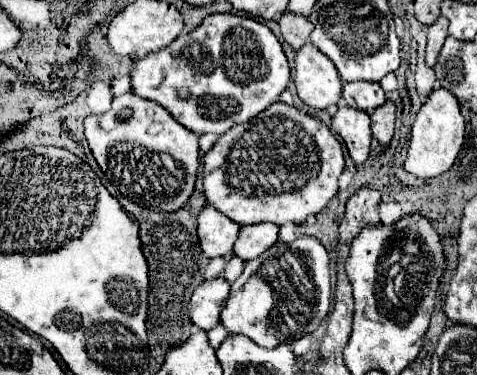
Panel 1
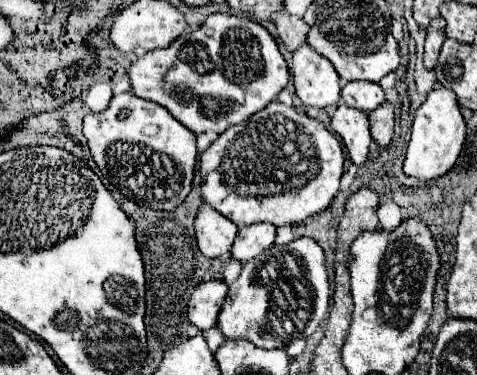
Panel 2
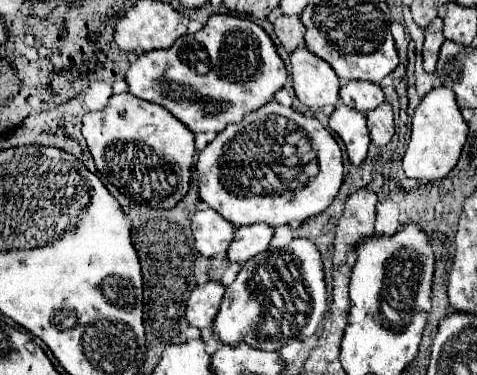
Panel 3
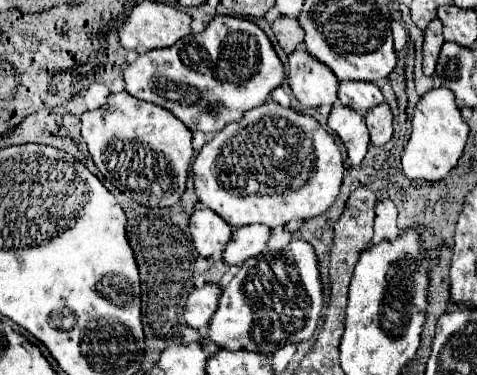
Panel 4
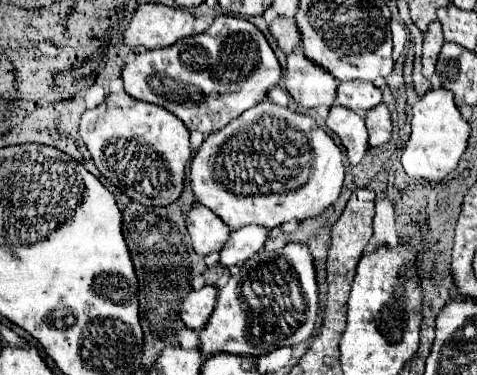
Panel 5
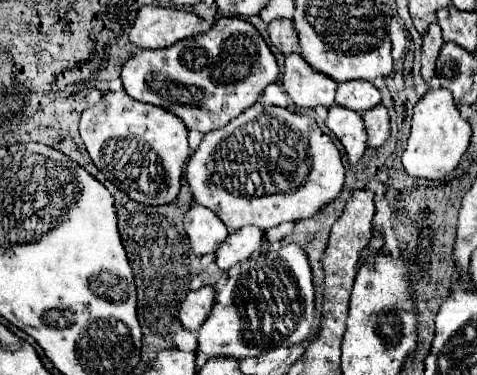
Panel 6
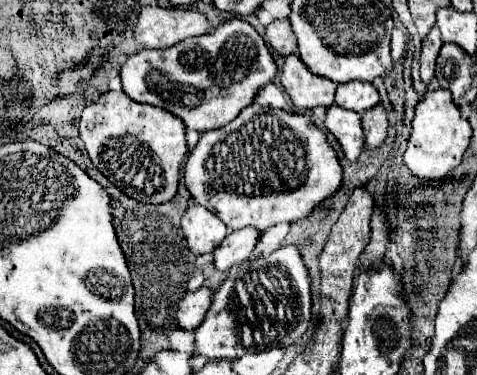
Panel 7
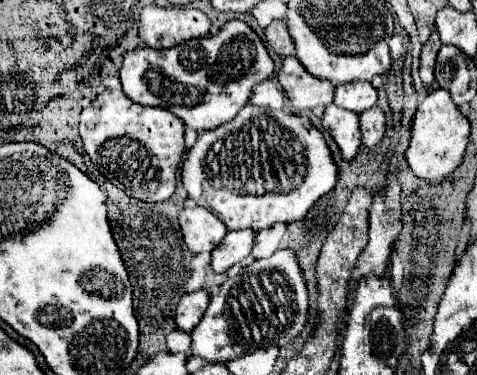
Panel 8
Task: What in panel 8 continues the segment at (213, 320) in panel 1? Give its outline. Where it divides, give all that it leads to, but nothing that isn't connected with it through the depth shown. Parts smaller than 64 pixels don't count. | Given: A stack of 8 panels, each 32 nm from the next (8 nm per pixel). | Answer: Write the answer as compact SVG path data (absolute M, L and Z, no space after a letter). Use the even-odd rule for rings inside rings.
M204 288L184 294L176 308L176 326L184 332L192 332L192 328L200 322L200 316L204 316L204 308L208 308L208 300L210 294Z

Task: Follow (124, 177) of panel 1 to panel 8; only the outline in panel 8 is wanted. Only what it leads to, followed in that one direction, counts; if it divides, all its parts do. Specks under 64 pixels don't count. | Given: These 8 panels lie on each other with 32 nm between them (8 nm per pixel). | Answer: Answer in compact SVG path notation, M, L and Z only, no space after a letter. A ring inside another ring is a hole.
M106 90L82 110L80 136L94 168L128 196L142 202L162 202L174 194L186 146L184 124L172 112L140 106L122 90Z

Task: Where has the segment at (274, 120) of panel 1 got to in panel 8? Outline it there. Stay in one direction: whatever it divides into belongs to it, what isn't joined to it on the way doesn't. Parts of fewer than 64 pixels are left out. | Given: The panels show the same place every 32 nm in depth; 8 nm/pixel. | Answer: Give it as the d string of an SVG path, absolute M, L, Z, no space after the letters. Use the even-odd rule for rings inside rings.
M246 104L230 124L206 130L198 136L198 142L186 152L180 178L188 196L216 214L228 230L252 228L258 232L278 222L290 224L302 220L308 214L308 208L338 184L338 164L334 162L324 134L310 122L310 118Z

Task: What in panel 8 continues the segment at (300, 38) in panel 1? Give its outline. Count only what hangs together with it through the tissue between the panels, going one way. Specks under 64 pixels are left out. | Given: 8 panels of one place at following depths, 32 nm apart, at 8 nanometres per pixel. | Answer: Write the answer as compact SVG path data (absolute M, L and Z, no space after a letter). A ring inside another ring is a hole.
M274 20L264 30L264 36L278 56L284 58L284 56L292 56L296 52L296 46L292 44L292 38L290 38L290 32L288 32L288 26L284 20Z

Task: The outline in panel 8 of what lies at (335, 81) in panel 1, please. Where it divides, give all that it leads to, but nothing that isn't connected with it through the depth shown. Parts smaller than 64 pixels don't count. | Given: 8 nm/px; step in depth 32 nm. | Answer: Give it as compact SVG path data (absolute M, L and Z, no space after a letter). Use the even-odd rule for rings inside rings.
M296 56L284 58L284 64L278 72L278 82L298 110L312 110L316 106L326 108L334 102L332 82L314 78L310 72L306 72L306 68L302 68Z

